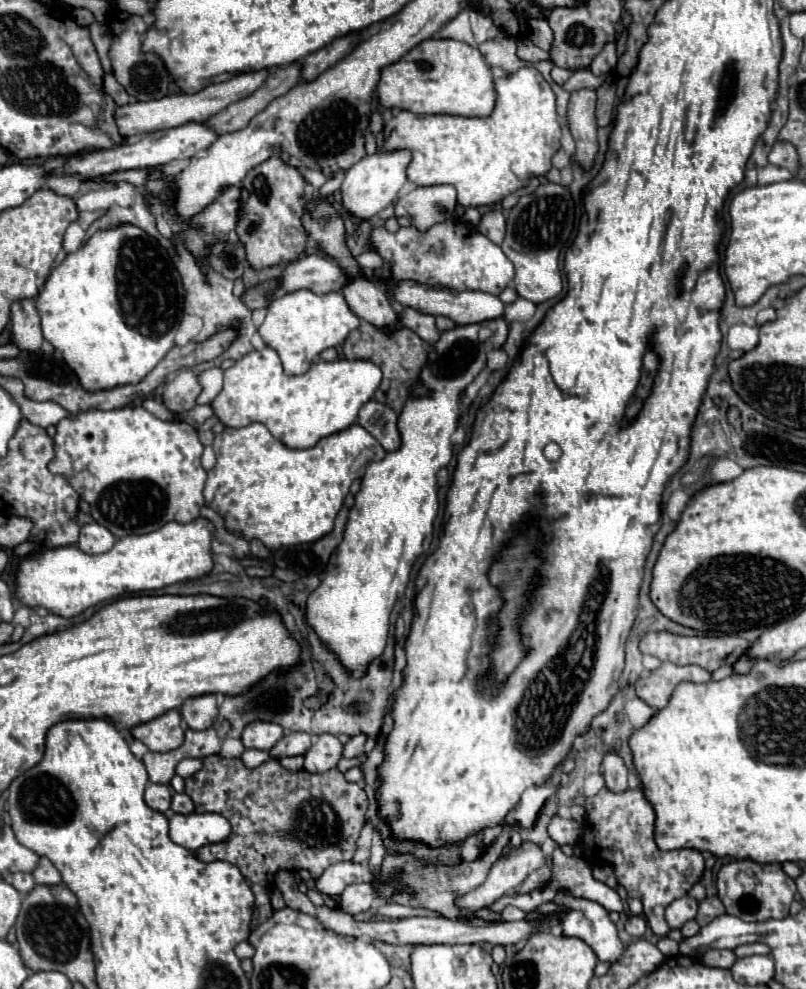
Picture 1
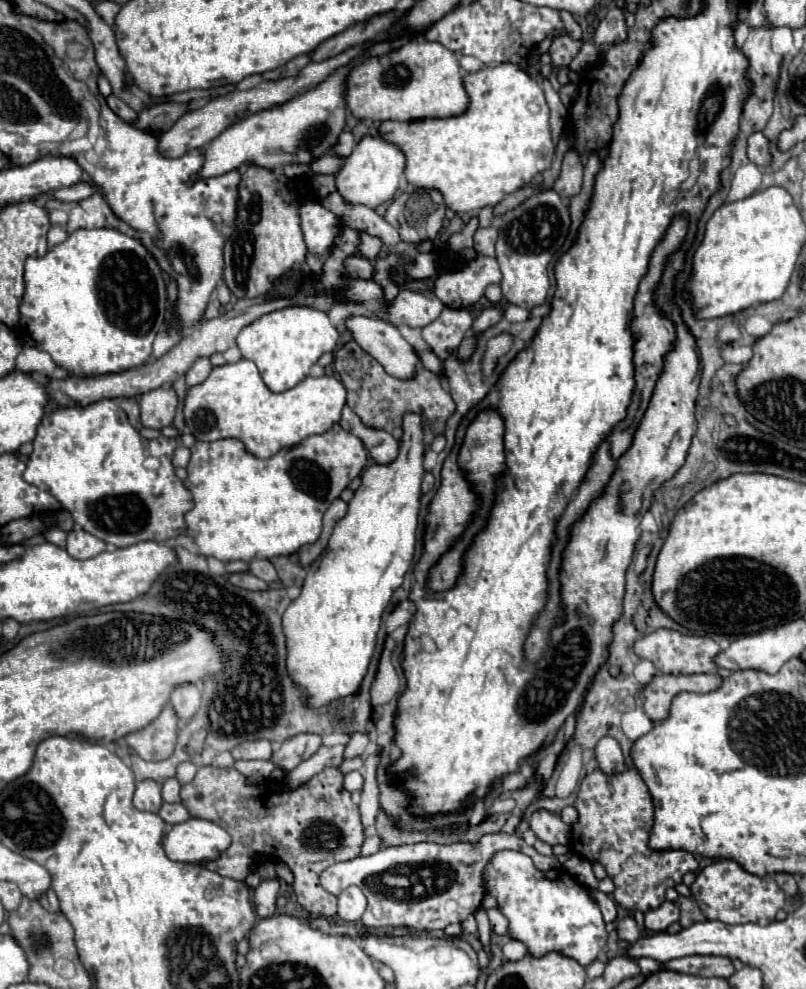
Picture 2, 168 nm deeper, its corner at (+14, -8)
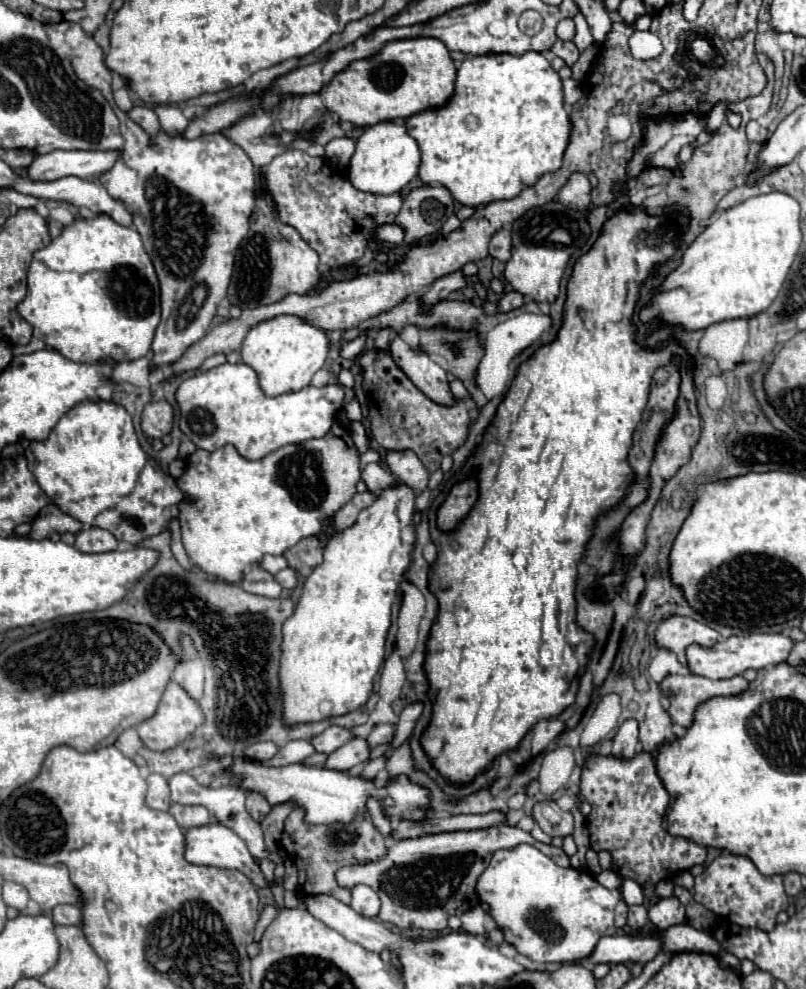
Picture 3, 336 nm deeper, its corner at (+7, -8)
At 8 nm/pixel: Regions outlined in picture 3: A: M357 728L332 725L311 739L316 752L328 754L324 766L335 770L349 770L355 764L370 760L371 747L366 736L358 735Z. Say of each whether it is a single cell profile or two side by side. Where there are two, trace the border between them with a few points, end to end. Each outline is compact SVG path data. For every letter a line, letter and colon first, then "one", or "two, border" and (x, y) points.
A: two, border (357, 736), (351, 738), (328, 755)

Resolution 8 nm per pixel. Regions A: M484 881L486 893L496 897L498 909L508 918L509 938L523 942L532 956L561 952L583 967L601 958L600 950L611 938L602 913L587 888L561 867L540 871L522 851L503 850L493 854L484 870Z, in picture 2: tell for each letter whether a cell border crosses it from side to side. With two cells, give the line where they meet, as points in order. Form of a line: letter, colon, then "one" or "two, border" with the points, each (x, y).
A: one

